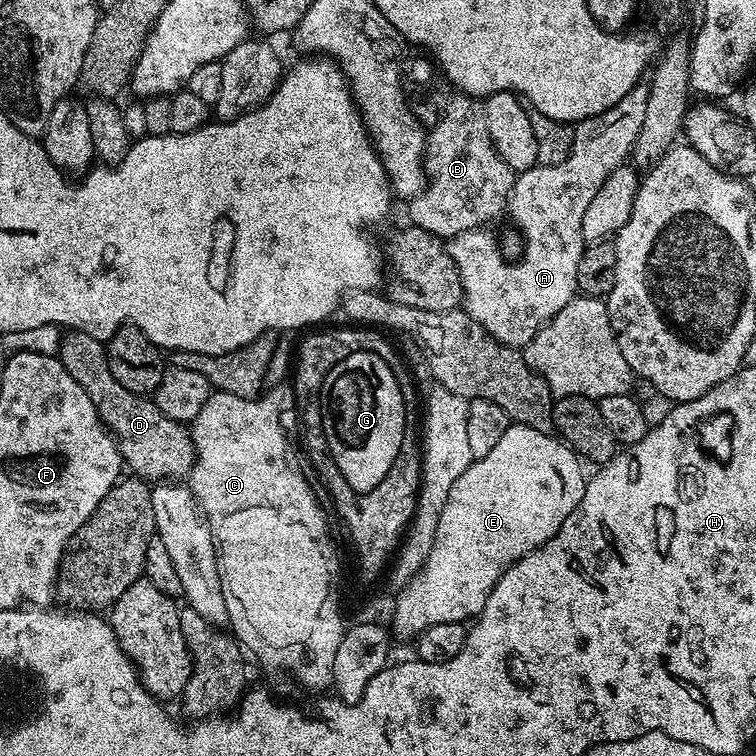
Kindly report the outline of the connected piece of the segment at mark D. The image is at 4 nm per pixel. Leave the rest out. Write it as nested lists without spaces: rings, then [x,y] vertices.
[[[68,330],[63,333],[58,355],[62,366],[66,366],[66,374],[70,374],[70,378],[86,390],[90,402],[94,402],[100,421],[120,448],[121,461],[132,467],[133,477],[145,482],[172,482],[191,473],[192,464],[196,461],[191,431],[178,421],[166,418],[166,414],[158,410],[155,399],[135,396],[118,383],[118,378],[110,374],[108,349],[101,341]]]

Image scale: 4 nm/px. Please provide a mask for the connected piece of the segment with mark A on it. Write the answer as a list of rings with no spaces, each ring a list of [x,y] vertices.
[[[641,82],[630,90],[630,94],[626,94],[626,98],[622,98],[622,102],[610,106],[610,110],[581,120],[573,127],[574,146],[566,162],[558,166],[537,166],[513,179],[507,211],[512,212],[512,220],[517,224],[515,227],[525,242],[524,253],[515,262],[504,259],[497,237],[492,237],[483,227],[460,232],[447,241],[450,258],[454,258],[454,266],[458,266],[458,274],[462,278],[468,315],[474,317],[499,344],[523,349],[532,341],[534,334],[538,334],[538,330],[577,295],[578,258],[582,258],[586,247],[582,238],[582,217],[586,215],[586,206],[590,206],[594,194],[602,190],[602,182],[606,182],[606,178],[610,178],[610,174],[614,174],[614,170],[631,157],[638,130],[642,130],[642,122],[646,122],[647,101],[648,84]]]

